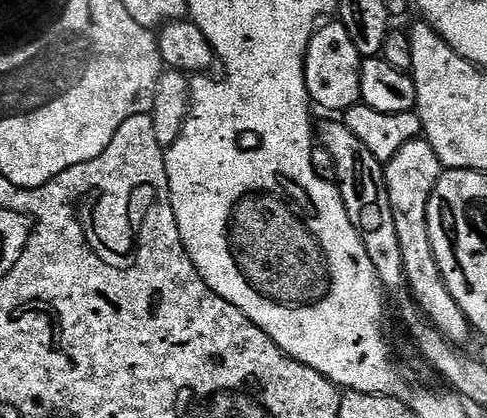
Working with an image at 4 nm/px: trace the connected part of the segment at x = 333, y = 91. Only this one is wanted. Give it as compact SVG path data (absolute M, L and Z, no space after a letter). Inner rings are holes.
M338 22L324 23L312 36L307 47L305 82L312 105L319 107L320 104L325 111L331 112L327 114L343 114L348 108L360 103L360 63L361 57L357 46L353 46L353 41L349 39L349 30L345 30L345 26Z

